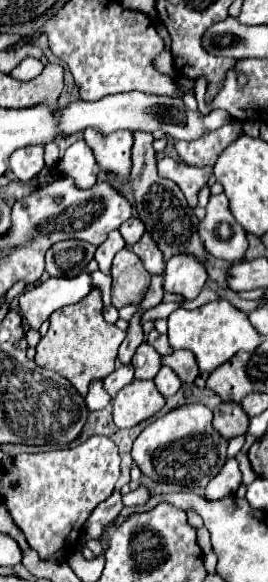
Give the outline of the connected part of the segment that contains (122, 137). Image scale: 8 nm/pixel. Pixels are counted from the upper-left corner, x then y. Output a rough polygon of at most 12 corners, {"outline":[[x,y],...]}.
{"outline":[[87,128],[101,170],[117,176],[131,172],[131,132],[101,136]]}

